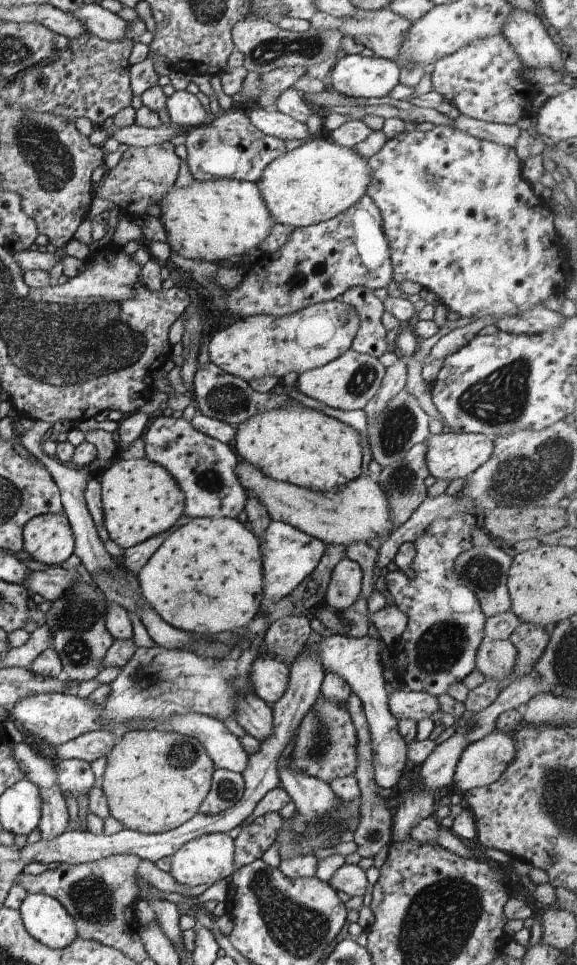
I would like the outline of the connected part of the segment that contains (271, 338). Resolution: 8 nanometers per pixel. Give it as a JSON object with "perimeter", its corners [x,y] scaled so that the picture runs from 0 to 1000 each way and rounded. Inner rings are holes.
{"perimeter":[[[581,310],[537,315],[496,327],[440,325],[409,331],[367,348],[360,356],[362,373],[381,383],[428,397],[461,390],[487,394],[499,385],[523,388],[596,367],[608,361],[622,336],[617,319]]]}

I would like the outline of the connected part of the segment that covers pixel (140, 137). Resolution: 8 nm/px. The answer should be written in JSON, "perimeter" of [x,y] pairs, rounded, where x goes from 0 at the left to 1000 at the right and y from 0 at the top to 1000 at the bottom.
{"perimeter":[[[302,126],[281,127],[270,132],[248,132],[232,127],[229,131],[222,131],[222,133],[194,136],[192,141],[205,145],[208,149],[253,152],[291,147],[310,139],[322,139],[326,135],[326,133],[308,131]]]}

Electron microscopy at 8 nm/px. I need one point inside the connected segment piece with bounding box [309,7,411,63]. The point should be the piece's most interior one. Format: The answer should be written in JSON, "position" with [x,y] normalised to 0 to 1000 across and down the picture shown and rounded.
{"position":[662,32]}

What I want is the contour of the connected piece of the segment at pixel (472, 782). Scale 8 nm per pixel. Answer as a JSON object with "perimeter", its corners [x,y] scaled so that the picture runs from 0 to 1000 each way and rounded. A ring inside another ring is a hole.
{"perimeter":[[[863,756],[811,772],[787,800],[787,818],[806,823],[860,810],[894,785],[891,765]]]}

